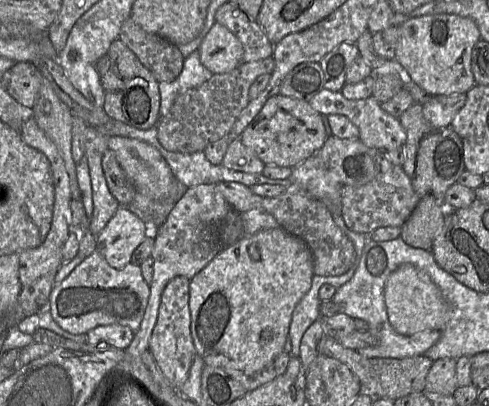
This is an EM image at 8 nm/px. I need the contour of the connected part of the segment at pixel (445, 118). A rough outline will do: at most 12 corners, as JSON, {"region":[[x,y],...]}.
{"region":[[465,93],[431,96],[422,105],[435,128],[450,126]]}

